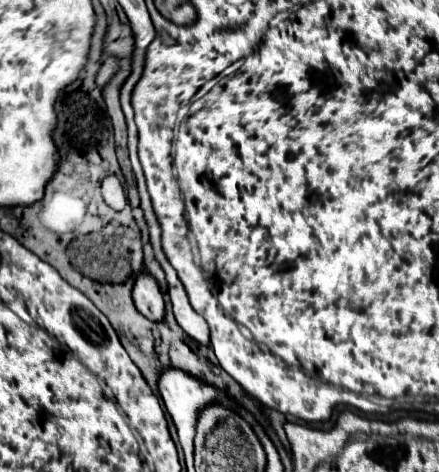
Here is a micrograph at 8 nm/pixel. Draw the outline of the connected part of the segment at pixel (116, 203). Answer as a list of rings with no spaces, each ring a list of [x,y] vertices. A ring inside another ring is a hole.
[[[108,176],[104,182],[102,182],[102,194],[104,194],[104,200],[110,208],[114,210],[122,210],[126,206],[126,194],[124,194],[124,186],[122,182],[116,178],[116,176]]]

